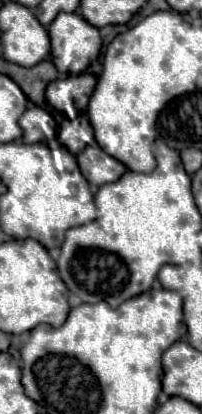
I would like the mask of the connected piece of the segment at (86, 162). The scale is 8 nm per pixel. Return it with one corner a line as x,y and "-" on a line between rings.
97,145
83,149
77,155
77,161
79,161
83,177
91,185
95,185
95,187
105,185
105,183
113,183
113,181
117,181
127,171
123,163
119,163
117,159
113,159
111,155
107,155

